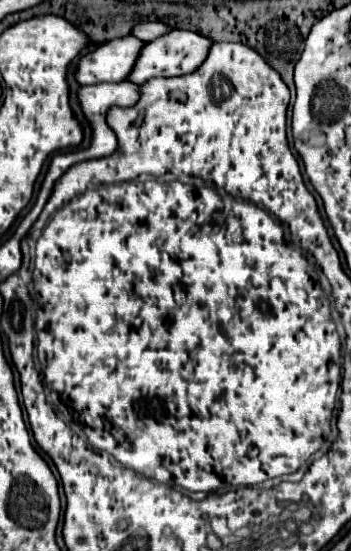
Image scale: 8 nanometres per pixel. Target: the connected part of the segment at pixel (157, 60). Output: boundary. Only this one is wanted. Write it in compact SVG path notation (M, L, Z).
M171 30L159 38L143 44L143 48L137 56L137 62L131 70L131 74L127 76L127 80L133 84L143 84L145 80L157 78L157 76L169 78L169 76L185 76L189 72L195 72L201 66L201 62L205 60L205 52L209 50L209 44L211 44L211 40L205 40L201 34L195 34L189 30Z

